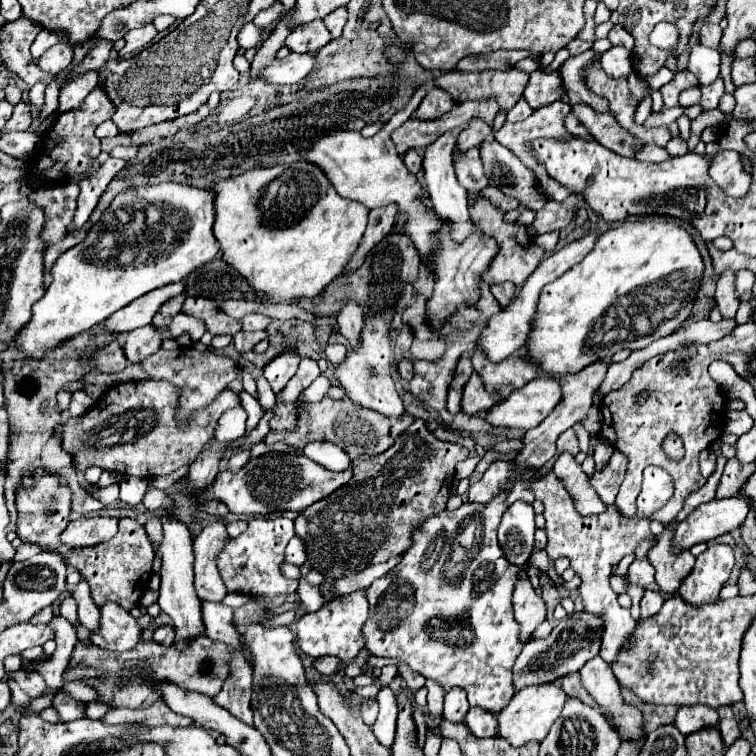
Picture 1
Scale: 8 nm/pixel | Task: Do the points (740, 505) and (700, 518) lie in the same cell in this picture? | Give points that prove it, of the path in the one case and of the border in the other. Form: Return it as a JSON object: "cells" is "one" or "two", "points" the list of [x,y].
{"cells":"one","points":[[720,516]]}

